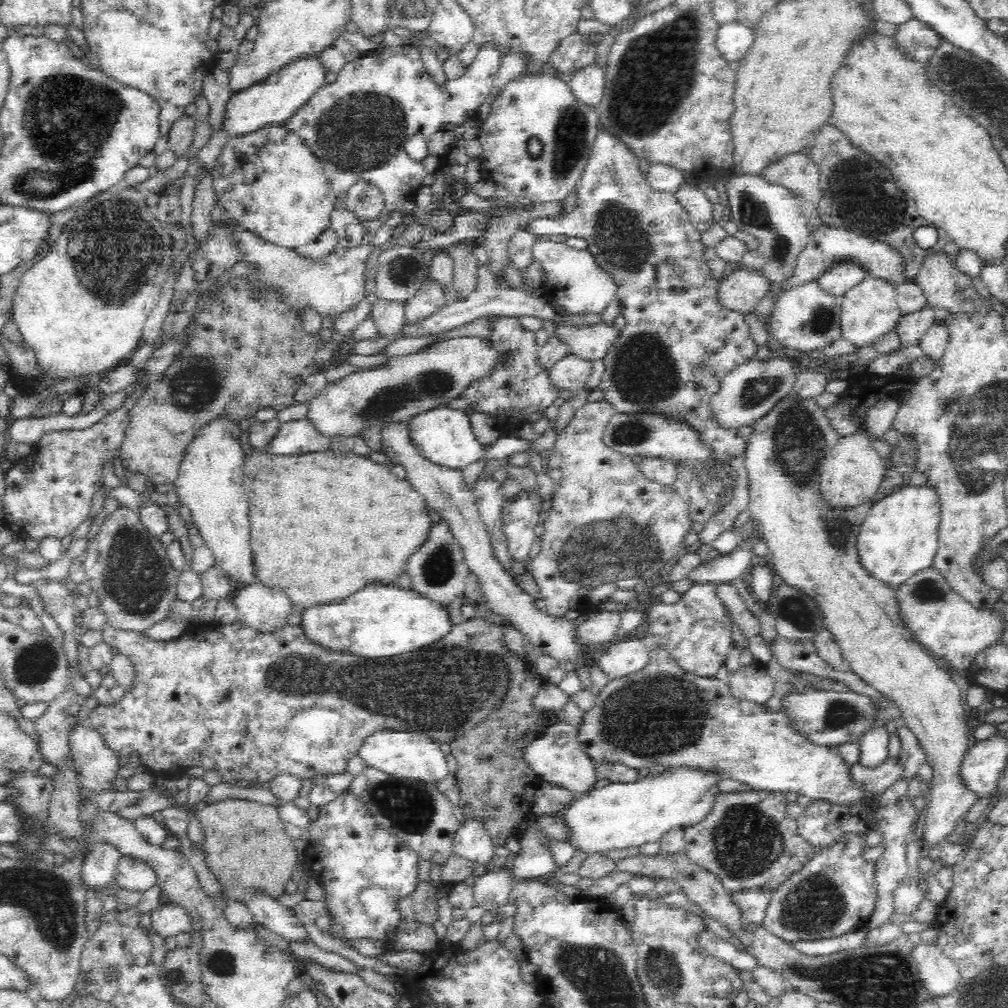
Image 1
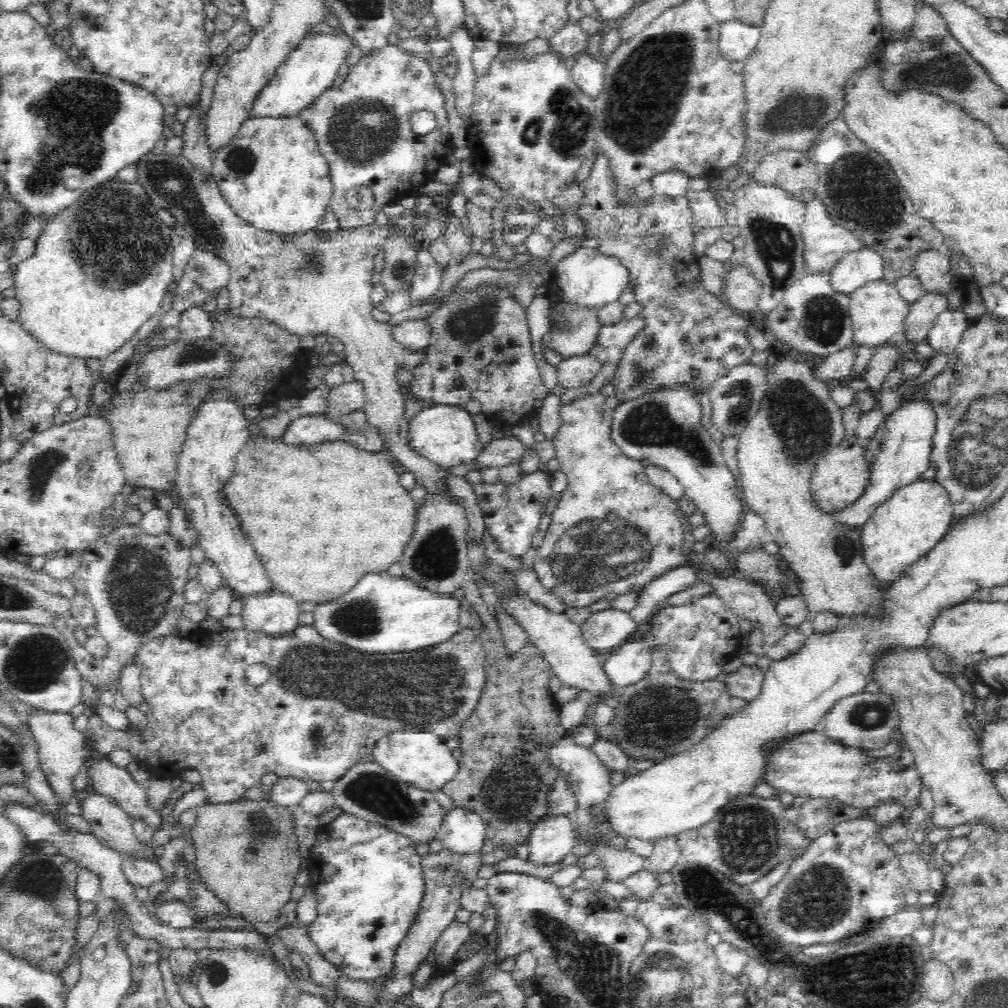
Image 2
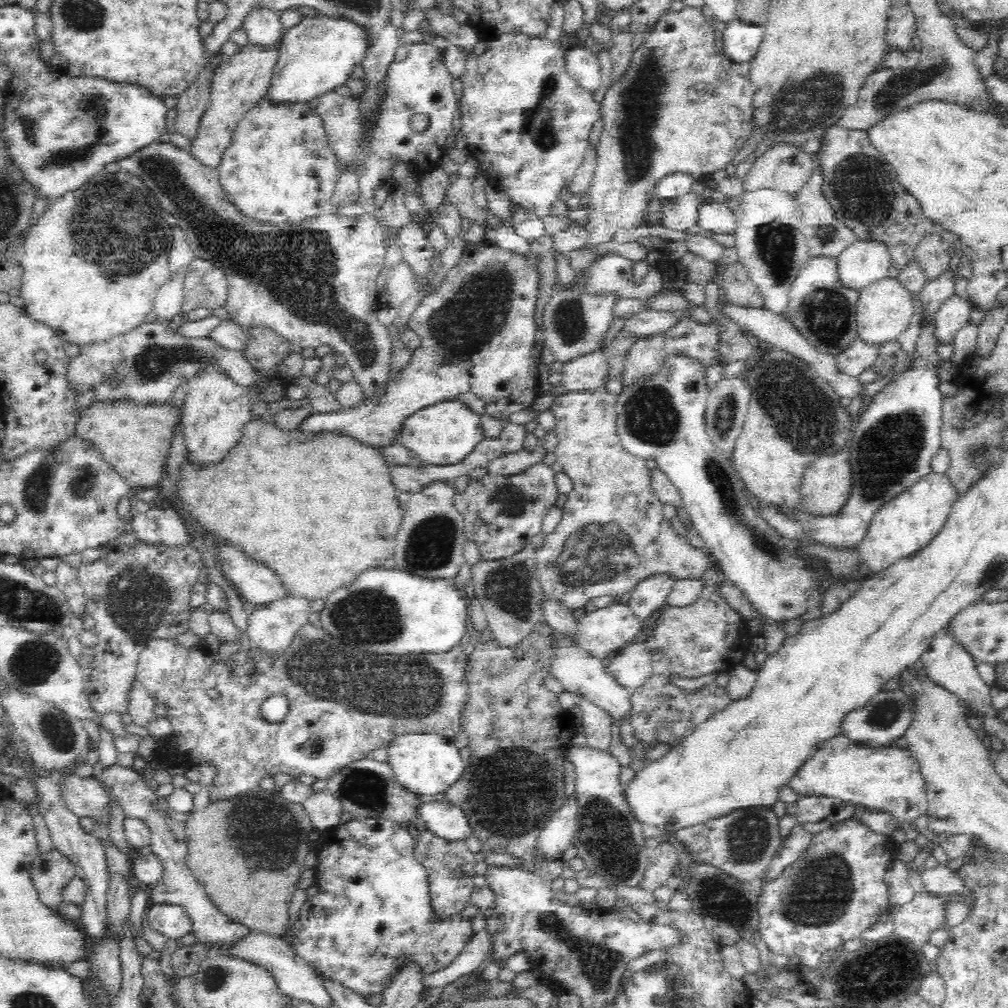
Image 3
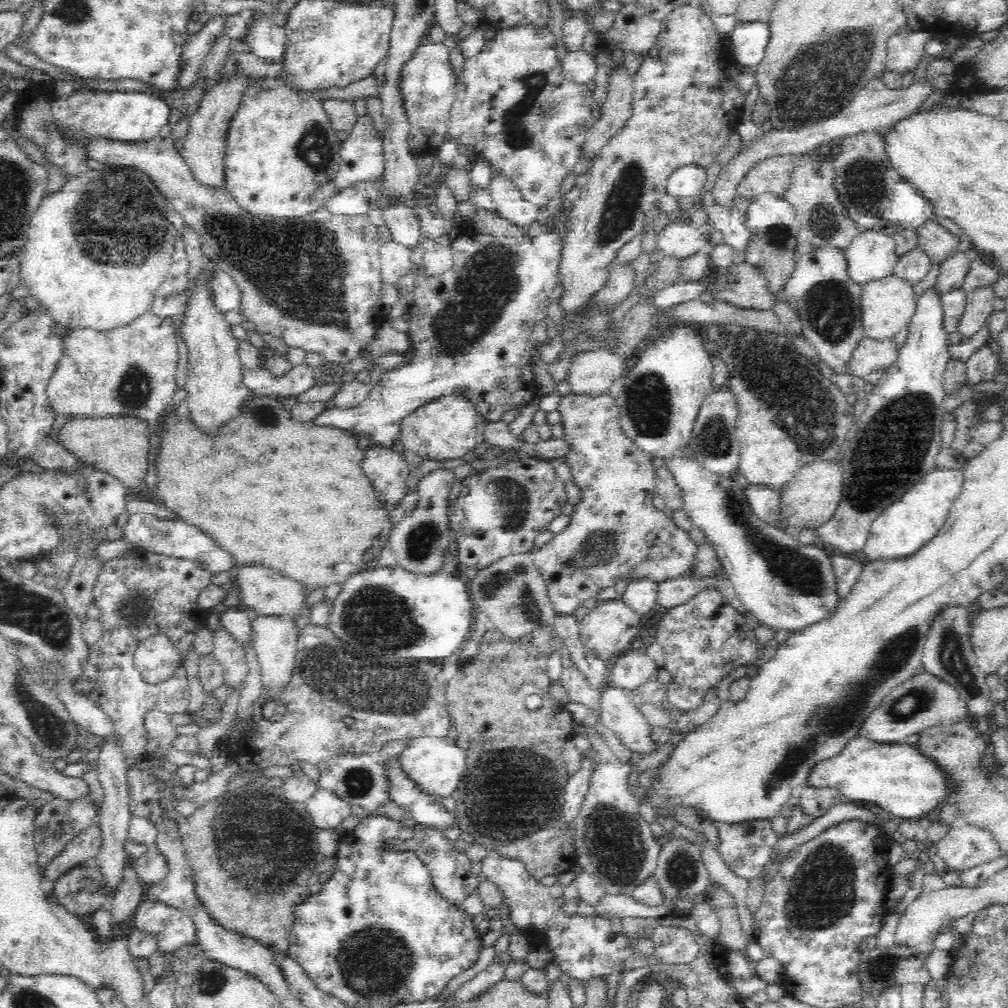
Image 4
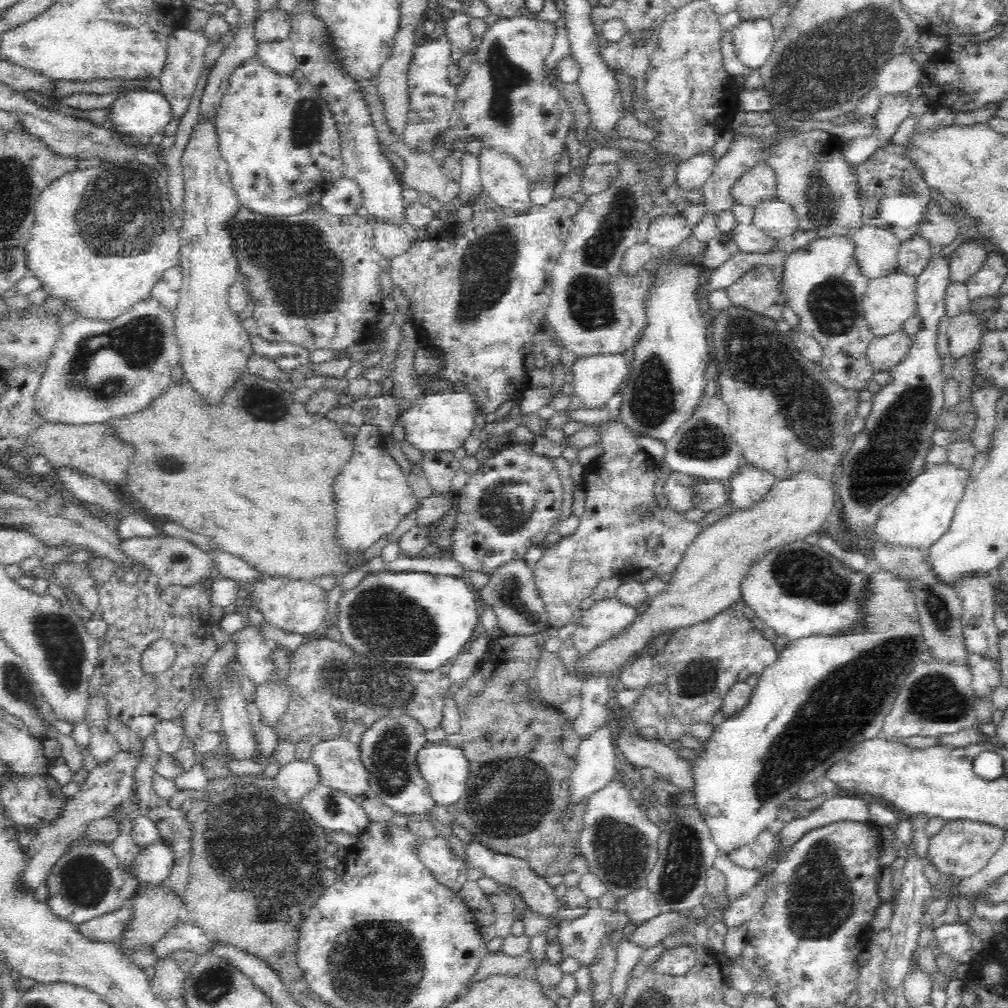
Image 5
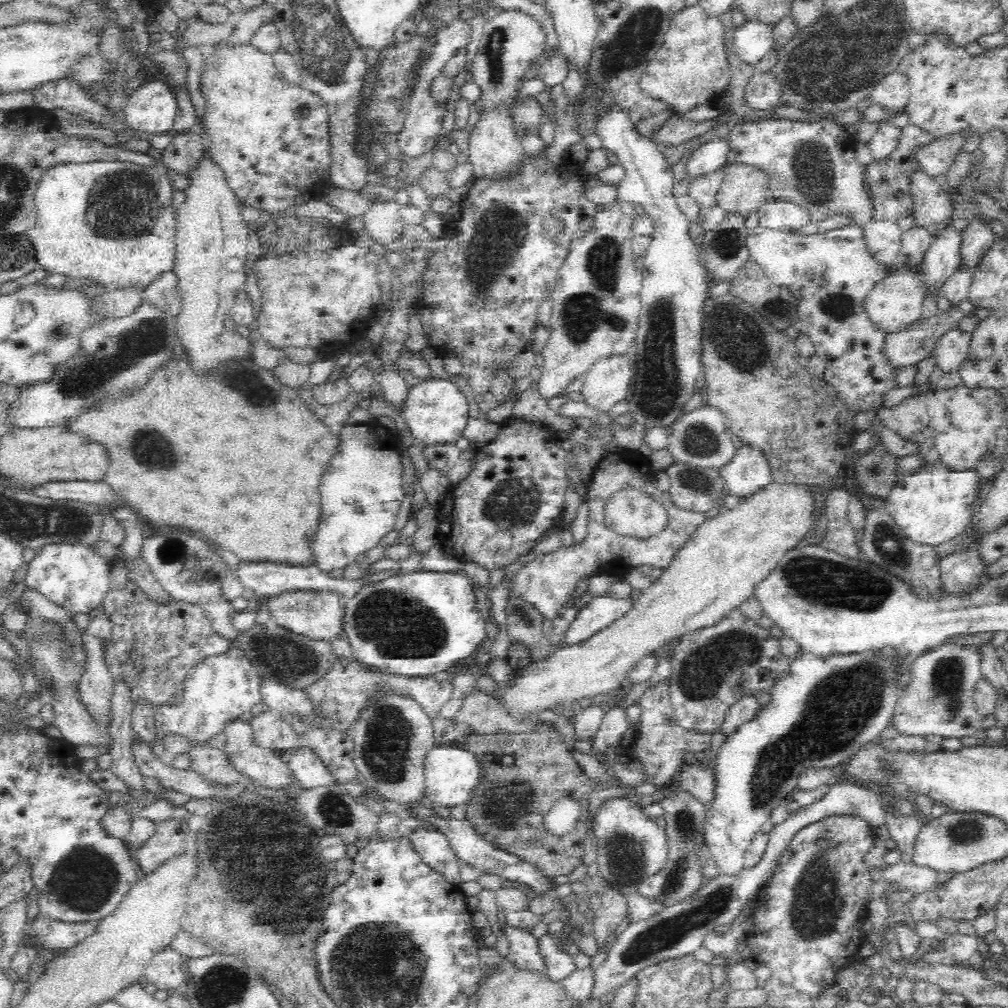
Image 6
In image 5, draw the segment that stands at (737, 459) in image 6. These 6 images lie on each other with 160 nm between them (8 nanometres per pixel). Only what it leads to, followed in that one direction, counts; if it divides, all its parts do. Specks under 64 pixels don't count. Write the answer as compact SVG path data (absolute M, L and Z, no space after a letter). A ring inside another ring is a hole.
M746 461L726 482L729 499L734 508L748 508L756 504L775 481L774 475L768 470Z

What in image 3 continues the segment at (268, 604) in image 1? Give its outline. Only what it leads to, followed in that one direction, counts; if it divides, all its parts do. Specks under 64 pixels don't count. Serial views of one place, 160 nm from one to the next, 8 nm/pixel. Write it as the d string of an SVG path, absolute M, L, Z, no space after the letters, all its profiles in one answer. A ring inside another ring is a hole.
M286 597L276 600L268 606L257 608L248 616L247 634L250 637L251 649L258 649L266 658L280 658L292 645L298 631L308 623L310 616L310 601L302 597Z

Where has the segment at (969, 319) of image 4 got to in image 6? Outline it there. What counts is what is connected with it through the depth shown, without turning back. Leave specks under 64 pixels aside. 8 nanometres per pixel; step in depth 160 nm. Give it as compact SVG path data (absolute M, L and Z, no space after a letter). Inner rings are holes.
M959 328L944 334L934 342L932 347L936 366L946 373L958 371L967 359L970 346L970 333Z

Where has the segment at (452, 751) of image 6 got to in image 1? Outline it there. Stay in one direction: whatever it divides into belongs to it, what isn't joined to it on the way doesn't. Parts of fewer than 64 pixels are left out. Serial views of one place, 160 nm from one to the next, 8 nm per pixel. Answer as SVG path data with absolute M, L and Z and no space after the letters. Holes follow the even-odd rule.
M382 729L364 740L364 744L358 750L358 756L365 761L366 766L399 778L416 779L424 784L439 784L449 773L446 755L442 753L440 745L430 740L425 733Z

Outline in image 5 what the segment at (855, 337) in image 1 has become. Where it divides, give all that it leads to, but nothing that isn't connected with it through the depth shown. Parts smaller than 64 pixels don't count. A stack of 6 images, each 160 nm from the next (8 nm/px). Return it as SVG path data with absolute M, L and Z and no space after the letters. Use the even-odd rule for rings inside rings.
M902 270L870 279L862 298L863 318L876 337L884 337L902 330L910 317L918 315L916 301L917 276Z

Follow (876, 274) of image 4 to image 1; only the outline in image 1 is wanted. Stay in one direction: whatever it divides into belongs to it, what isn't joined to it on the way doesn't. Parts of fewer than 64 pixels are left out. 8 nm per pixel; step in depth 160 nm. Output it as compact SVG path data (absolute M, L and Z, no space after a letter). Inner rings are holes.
M846 259L834 264L818 278L818 281L822 289L840 299L848 289L866 277L870 277L870 271L866 267L862 267L858 261Z

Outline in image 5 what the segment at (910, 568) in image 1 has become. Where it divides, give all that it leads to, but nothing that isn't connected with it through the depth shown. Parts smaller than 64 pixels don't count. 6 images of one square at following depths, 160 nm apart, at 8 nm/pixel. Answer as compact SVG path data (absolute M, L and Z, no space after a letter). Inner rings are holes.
M948 462L927 465L916 478L910 479L898 498L884 506L875 522L874 536L889 544L928 550L950 529L955 511L964 497L968 478L969 471Z

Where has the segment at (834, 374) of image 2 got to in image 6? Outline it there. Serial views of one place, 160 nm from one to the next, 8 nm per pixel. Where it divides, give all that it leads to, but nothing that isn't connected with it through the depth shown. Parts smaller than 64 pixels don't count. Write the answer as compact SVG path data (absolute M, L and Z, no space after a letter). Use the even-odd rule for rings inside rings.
M931 318L918 319L900 332L887 334L884 352L890 363L895 367L904 367L924 360L934 345L936 327Z

